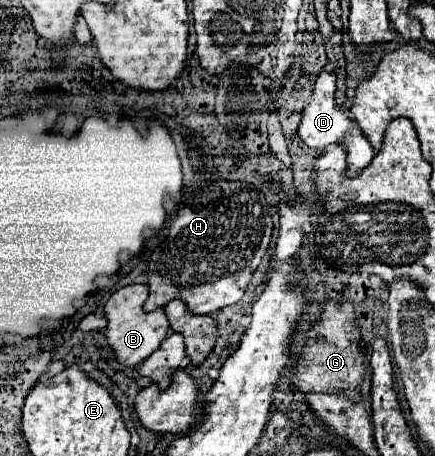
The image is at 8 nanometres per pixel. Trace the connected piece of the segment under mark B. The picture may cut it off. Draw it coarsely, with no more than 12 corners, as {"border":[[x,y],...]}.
{"border":[[145,284],[105,304],[119,364],[141,364],[167,338],[163,308],[145,314]]}

